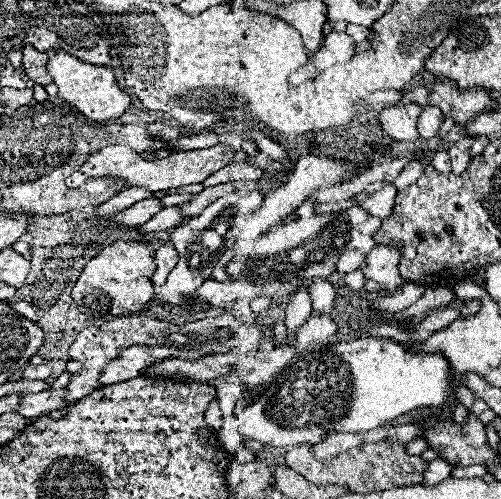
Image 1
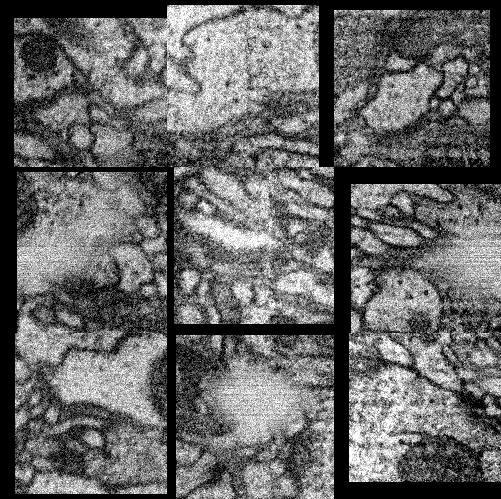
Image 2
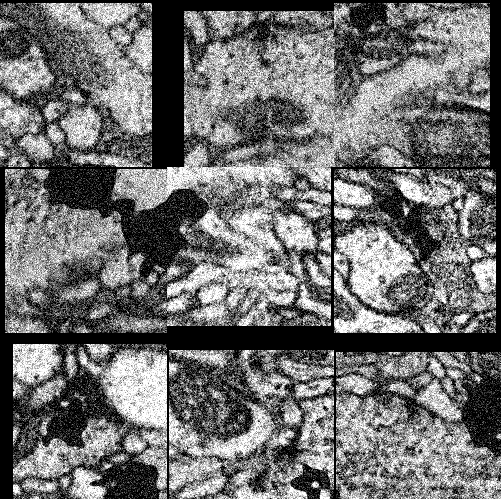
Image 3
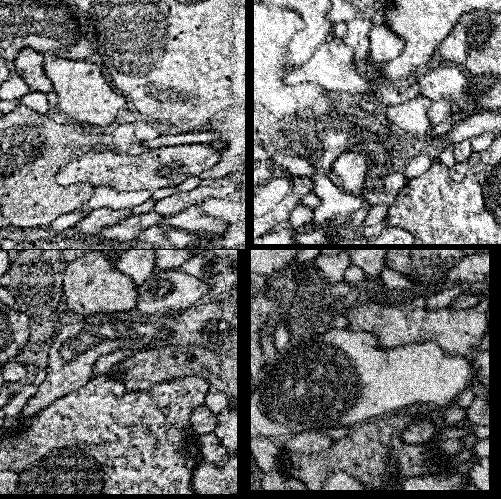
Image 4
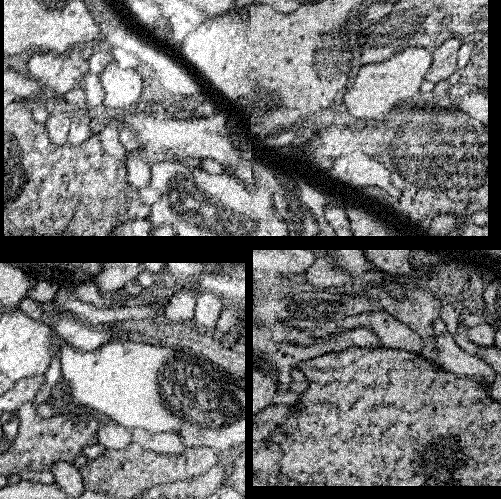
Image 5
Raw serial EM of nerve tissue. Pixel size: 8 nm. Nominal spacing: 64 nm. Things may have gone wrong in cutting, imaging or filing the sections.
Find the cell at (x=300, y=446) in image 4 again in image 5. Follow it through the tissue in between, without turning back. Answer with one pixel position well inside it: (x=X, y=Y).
(x=169, y=445)

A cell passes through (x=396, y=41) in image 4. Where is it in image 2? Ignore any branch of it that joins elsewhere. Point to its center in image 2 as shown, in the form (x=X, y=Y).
(x=136, y=67)

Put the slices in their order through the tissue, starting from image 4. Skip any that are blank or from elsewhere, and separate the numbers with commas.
4, 2, 1, 5, 3

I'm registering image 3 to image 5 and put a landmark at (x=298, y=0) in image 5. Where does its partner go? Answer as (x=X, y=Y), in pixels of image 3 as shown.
(x=329, y=18)

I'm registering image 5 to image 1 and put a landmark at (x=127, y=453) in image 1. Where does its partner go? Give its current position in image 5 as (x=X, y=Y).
(x=385, y=427)

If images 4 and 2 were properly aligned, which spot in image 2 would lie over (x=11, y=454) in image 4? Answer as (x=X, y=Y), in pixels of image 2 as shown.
(x=490, y=442)

